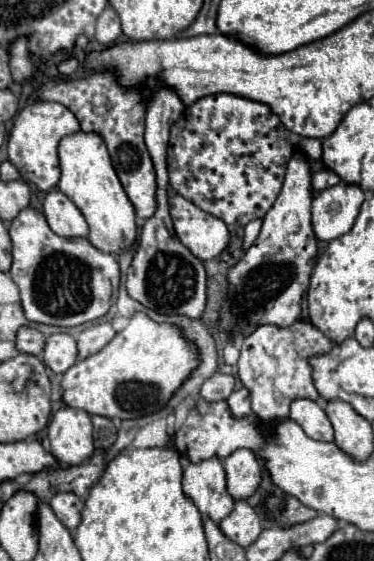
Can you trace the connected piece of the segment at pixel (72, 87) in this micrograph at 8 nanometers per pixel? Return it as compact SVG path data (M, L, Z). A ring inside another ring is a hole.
M94 72L82 80L66 80L60 84L44 80L44 84L34 92L34 98L64 104L78 118L82 132L96 132L102 136L108 146L116 174L136 208L136 216L150 218L156 210L156 174L144 144L146 106L142 104L138 90L122 88L110 72Z

